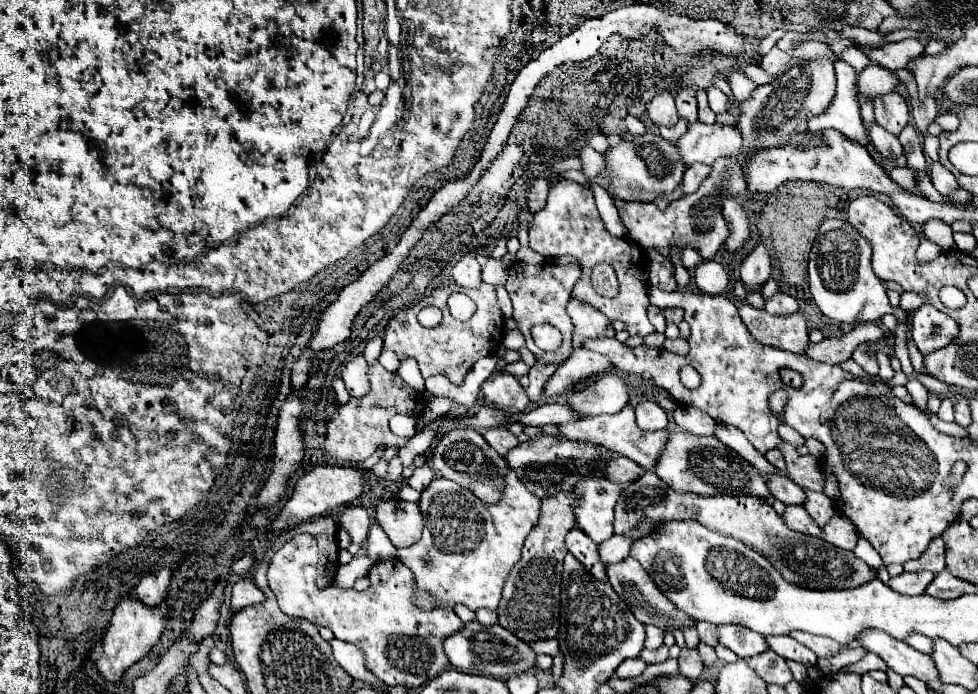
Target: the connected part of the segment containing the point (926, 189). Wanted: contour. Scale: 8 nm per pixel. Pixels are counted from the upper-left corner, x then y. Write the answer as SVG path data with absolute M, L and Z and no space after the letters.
M914 171L916 175L918 175L918 189L920 189L920 193L926 197L926 199L932 199L932 203L942 203L942 205L952 205L952 201L948 199L948 197L944 197L944 195L940 195L936 189L934 189L934 185L932 185L932 181L930 181L930 177L928 177L928 173L926 171Z

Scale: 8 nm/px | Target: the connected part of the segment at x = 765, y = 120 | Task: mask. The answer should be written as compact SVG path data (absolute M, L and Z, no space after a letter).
M824 57L818 61L804 61L800 65L790 65L784 75L774 83L760 85L754 89L748 101L740 103L738 131L742 135L744 149L772 149L782 147L792 133L802 133L808 129L808 121L832 105L836 95L834 65Z

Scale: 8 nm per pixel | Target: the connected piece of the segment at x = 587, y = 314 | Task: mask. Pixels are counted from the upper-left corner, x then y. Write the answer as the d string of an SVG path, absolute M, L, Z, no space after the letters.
M570 297L566 313L570 315L570 319L574 323L574 331L572 331L574 349L576 349L576 345L580 347L586 339L608 339L608 337L616 335L612 321L606 319L606 315L602 315L592 305L578 301L576 297Z

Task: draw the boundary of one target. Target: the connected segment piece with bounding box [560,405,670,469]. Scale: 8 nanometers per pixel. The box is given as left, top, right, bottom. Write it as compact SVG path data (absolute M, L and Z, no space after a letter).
M626 405L616 415L600 415L600 417L586 417L582 421L568 423L566 427L560 427L560 433L572 441L590 441L596 445L606 447L608 451L614 451L618 455L624 455L632 461L636 461L644 469L652 469L670 437L668 429L662 431L642 431L635 421L635 411L630 405Z

